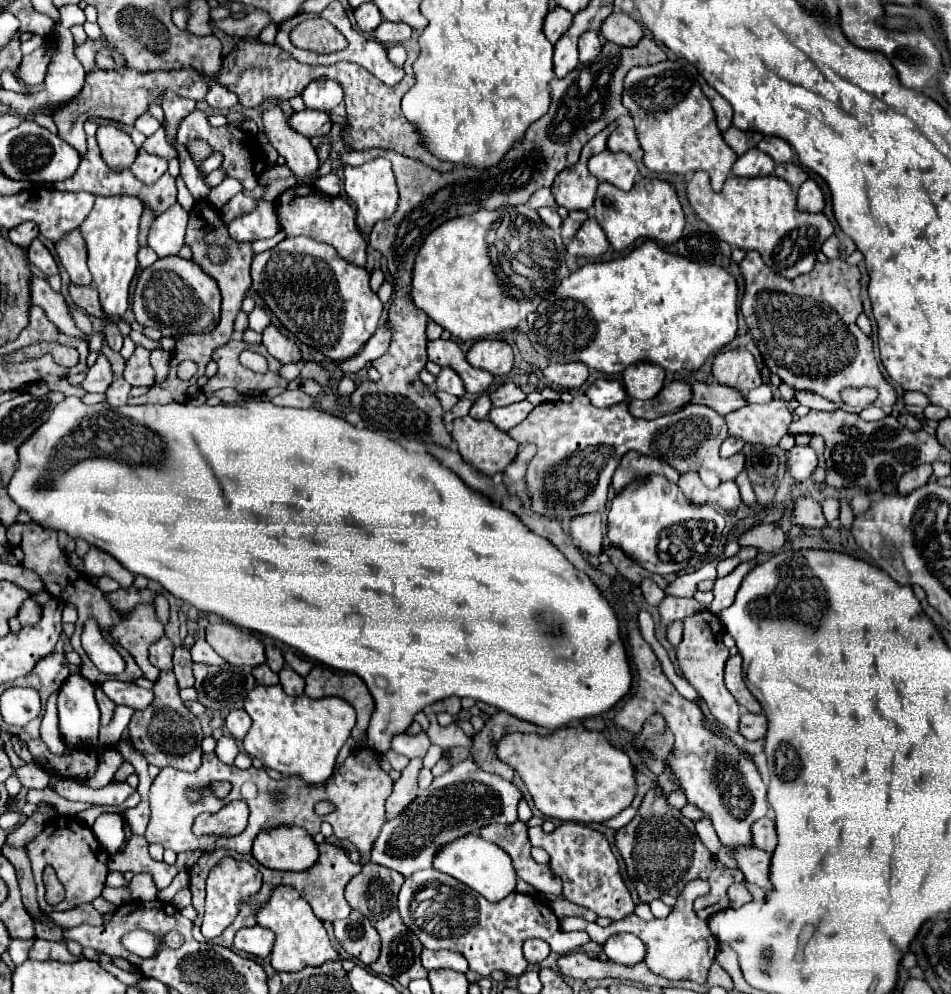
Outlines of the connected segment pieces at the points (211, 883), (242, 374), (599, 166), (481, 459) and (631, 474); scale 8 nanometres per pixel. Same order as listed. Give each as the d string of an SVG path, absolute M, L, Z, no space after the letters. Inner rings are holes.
M224 858L216 868L212 868L206 880L206 912L202 918L202 934L220 934L238 916L240 906L258 894L262 886L262 874L248 862Z
M230 340L226 346L216 348L212 358L218 364L218 372L216 372L216 376L212 376L208 380L206 386L202 386L204 394L214 394L216 390L222 390L228 386L236 388L240 394L266 392L266 390L276 388L276 386L282 386L282 388L288 386L288 380L280 376L282 362L272 358L262 344L248 344L244 340ZM246 348L266 356L266 360L268 360L268 372L266 374L256 374L238 362L238 354Z
M604 150L588 160L588 170L600 180L600 182L610 182L618 186L620 190L630 190L634 184L634 178L638 174L636 162L624 154L624 152L610 152Z
M470 416L456 418L452 438L464 462L486 476L504 472L516 454L516 440L498 430L490 420L474 420Z
M628 452L628 454L624 454L624 458L622 458L622 462L620 462L620 466L612 478L612 486L616 492L620 492L632 480L646 478L650 474L666 476L670 482L678 482L678 478L680 478L680 474L672 466L668 466L666 462L652 458L652 456L638 454L638 452Z

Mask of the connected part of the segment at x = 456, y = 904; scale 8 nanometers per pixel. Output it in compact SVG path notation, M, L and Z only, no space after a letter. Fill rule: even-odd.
M432 868L420 870L420 872L412 874L410 878L406 878L406 882L402 884L402 890L398 894L398 910L400 910L404 924L420 938L424 948L434 948L434 950L446 948L446 950L462 952L468 958L470 970L480 976L490 976L494 970L504 970L510 976L520 976L528 966L522 956L522 942L526 938L542 938L550 944L552 952L558 952L558 954L574 952L576 948L582 948L590 940L590 936L586 932L560 930L560 922L554 916L554 912L548 906L544 906L542 902L538 906L538 900L534 896L512 892L512 894L508 894L508 898L502 898L500 902L488 902L476 890L472 890L466 884L460 884L456 878L442 874L438 870L432 870Z

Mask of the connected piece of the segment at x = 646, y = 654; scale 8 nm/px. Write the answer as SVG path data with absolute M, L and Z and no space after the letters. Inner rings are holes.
M628 612L618 614L618 618L628 628L628 650L638 674L638 684L634 694L622 706L622 714L614 716L614 722L636 734L642 730L644 722L648 722L648 718L652 718L654 714L664 716L668 730L672 730L676 738L672 756L666 762L668 770L672 770L676 788L680 788L686 794L688 804L700 808L704 816L710 818L724 846L752 844L750 826L758 818L768 814L768 802L764 802L764 792L766 792L764 780L754 760L748 758L734 742L716 736L710 728L706 728L702 710L694 702L688 702L676 692L674 684L662 672L656 654L640 636L636 618L630 616Z

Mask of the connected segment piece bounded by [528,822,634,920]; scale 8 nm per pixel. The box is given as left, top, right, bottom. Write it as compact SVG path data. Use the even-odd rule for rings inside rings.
M576 822L560 824L550 834L542 832L542 828L536 826L536 828L530 828L528 834L530 834L532 846L540 846L550 854L550 870L552 870L552 874L556 874L562 880L566 900L570 900L578 906L584 906L584 908L596 912L598 916L606 916L612 920L622 920L624 916L632 914L634 904L632 904L630 890L620 874L618 860L612 854L612 848L604 834L600 834L598 830L594 830L586 824L576 824ZM594 858L596 858L596 866L594 866ZM576 866L580 866L580 868L576 868Z

